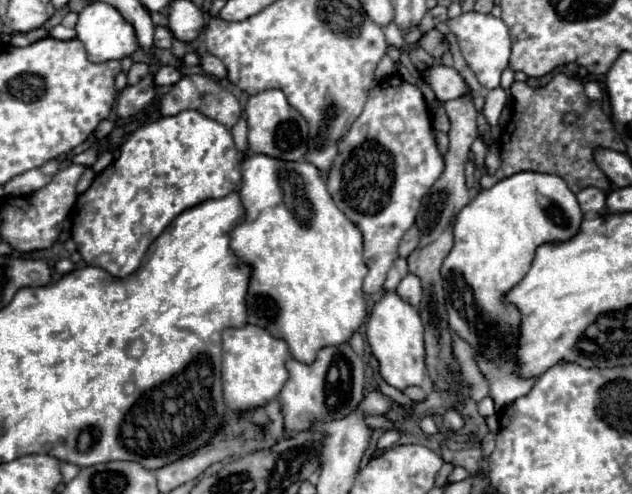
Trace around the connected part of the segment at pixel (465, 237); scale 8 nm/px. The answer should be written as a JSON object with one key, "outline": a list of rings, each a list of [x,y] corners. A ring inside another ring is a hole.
{"outline":[[[517,172],[517,174],[513,174],[513,176],[509,176],[509,178],[503,178],[503,180],[499,180],[495,186],[491,186],[489,190],[481,190],[459,214],[457,214],[457,218],[455,218],[455,224],[453,224],[453,234],[455,234],[455,244],[453,244],[453,248],[451,248],[451,252],[447,254],[447,258],[445,258],[445,262],[443,262],[443,266],[441,266],[441,276],[445,278],[445,308],[447,308],[447,312],[449,312],[449,326],[451,326],[451,330],[455,330],[463,340],[467,340],[471,346],[473,346],[473,350],[481,356],[481,360],[479,360],[479,370],[485,374],[485,378],[487,378],[487,382],[489,382],[489,386],[491,386],[491,398],[493,398],[493,402],[495,402],[495,408],[497,410],[503,410],[505,406],[509,406],[509,404],[513,404],[517,398],[523,398],[525,394],[529,394],[529,390],[533,388],[533,384],[535,384],[535,380],[521,380],[520,377],[516,374],[516,344],[517,338],[519,335],[519,320],[521,320],[521,316],[519,316],[519,312],[515,310],[515,308],[503,308],[503,302],[501,302],[501,296],[505,294],[505,292],[509,292],[525,274],[527,274],[527,270],[531,268],[531,262],[533,262],[533,254],[535,254],[535,250],[537,250],[537,246],[541,246],[541,244],[545,244],[545,242],[563,242],[563,240],[569,240],[571,236],[575,236],[577,234],[577,222],[581,224],[581,220],[583,220],[583,212],[579,210],[579,204],[577,204],[577,198],[575,198],[575,194],[567,188],[567,184],[559,178],[559,176],[553,176],[553,174],[541,174],[541,172]],[[471,314],[477,314],[479,318],[481,318],[481,322],[501,322],[501,326],[505,328],[505,340],[509,338],[509,334],[515,334],[515,330],[517,330],[517,334],[515,334],[515,350],[511,348],[511,352],[509,352],[509,348],[505,348],[505,356],[503,358],[489,358],[487,354],[485,354],[485,350],[479,346],[479,338],[477,338],[477,330],[475,330],[475,320],[471,320]]]}

